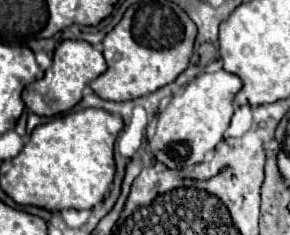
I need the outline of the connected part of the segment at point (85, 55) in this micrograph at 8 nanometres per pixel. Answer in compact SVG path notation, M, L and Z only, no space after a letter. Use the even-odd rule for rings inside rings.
M75 39L61 41L57 45L57 49L55 49L53 65L45 71L43 79L39 79L39 81L25 87L23 101L37 115L51 117L51 115L65 113L65 111L69 111L71 107L75 107L81 101L85 85L89 81L97 79L105 69L107 69L107 65L105 65L103 53L97 51L93 45L89 45L87 41L75 41Z

